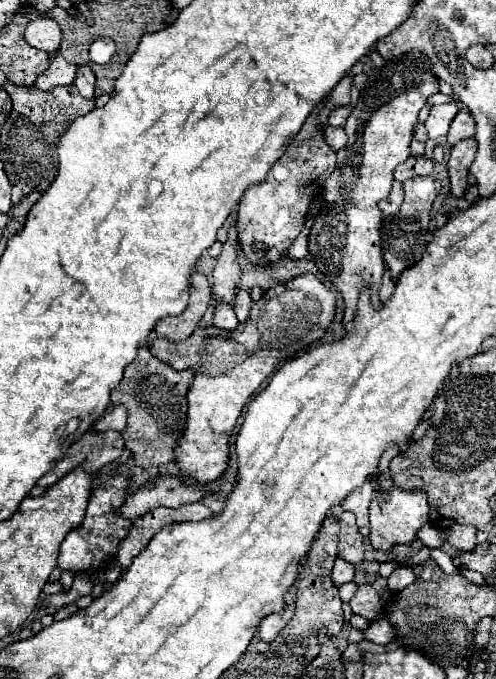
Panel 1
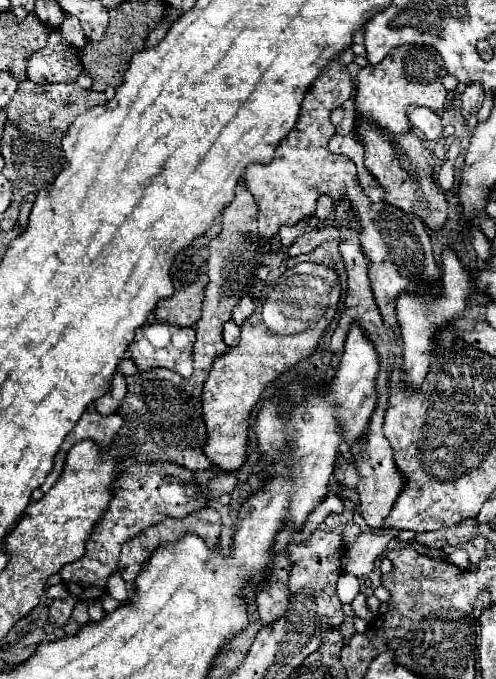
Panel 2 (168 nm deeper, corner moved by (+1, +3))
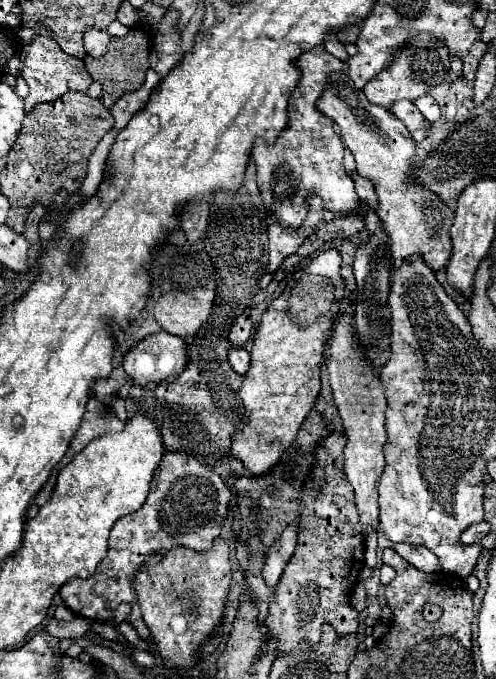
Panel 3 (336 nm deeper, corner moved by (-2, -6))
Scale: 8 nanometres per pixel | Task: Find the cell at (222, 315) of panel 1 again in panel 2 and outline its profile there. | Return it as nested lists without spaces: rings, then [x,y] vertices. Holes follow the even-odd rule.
[[[228,320],[224,324],[224,342],[226,346],[236,346],[240,340],[240,326],[236,326],[236,322]]]

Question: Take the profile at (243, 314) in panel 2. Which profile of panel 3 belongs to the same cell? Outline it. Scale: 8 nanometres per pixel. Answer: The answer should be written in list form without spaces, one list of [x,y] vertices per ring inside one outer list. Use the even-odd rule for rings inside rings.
[[[243,313],[235,319],[227,339],[229,339],[231,347],[245,347],[251,341],[251,335],[253,335],[253,323],[251,323],[249,315]]]

